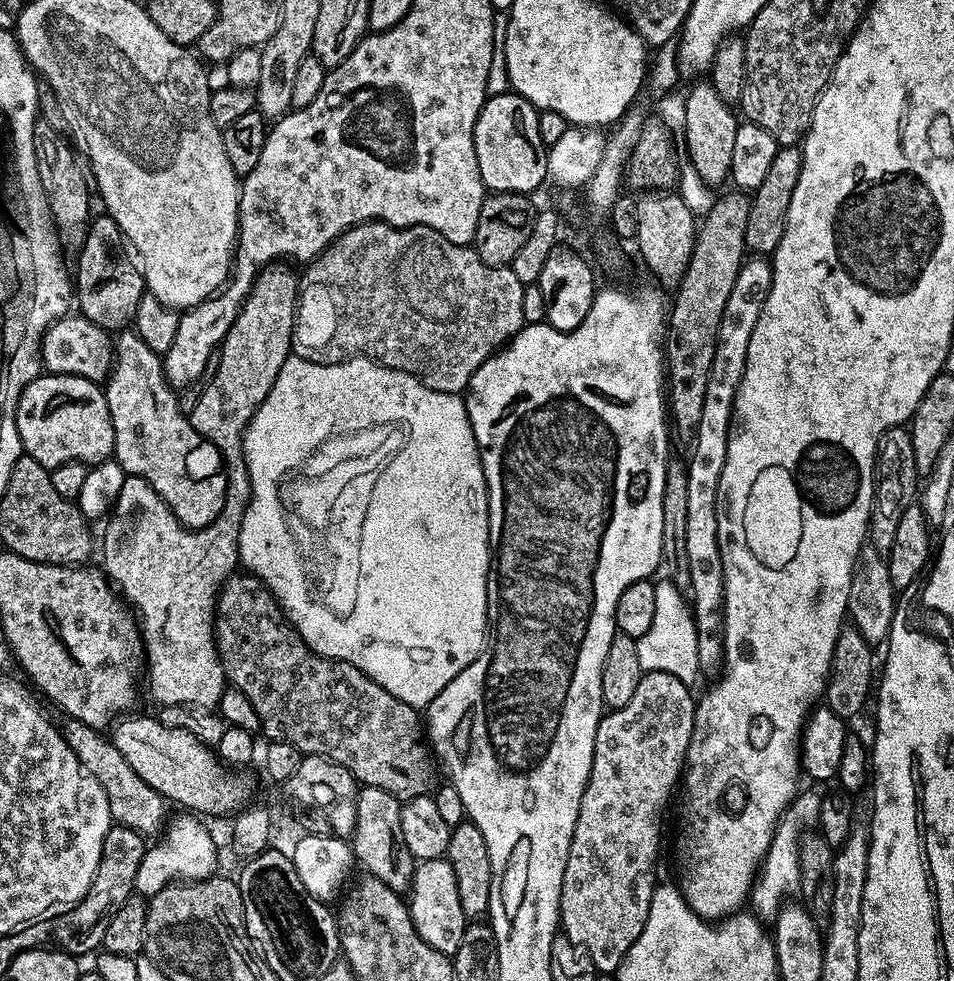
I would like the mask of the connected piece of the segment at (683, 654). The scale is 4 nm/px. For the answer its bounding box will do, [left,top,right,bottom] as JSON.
[637,578,701,684]

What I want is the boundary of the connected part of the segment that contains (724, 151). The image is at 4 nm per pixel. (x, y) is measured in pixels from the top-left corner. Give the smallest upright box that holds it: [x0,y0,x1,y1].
[682,82,742,190]

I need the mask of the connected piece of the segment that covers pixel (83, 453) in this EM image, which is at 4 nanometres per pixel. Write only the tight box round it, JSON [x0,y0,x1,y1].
[16,374,116,470]

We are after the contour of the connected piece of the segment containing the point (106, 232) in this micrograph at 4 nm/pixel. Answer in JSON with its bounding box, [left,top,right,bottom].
[76,214,146,334]

